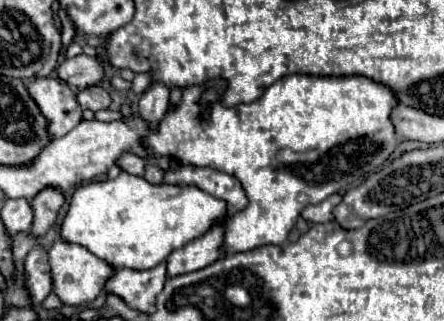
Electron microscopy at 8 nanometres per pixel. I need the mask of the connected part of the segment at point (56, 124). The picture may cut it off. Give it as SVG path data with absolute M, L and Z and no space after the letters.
M36 77L26 85L30 97L48 119L48 137L56 139L72 131L84 117L76 101L76 91L54 77Z

